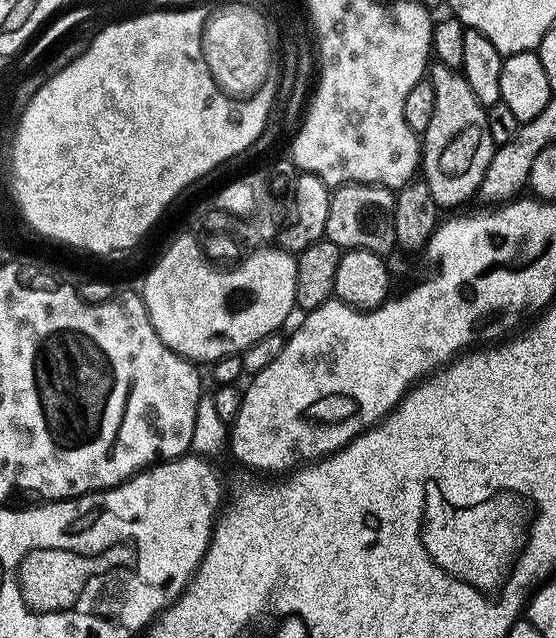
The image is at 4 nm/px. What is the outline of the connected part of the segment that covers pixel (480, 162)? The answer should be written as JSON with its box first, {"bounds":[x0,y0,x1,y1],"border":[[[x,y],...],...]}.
{"bounds":[422,63,496,211],"border":[[[436,63],[431,66],[430,80],[434,87],[434,115],[422,130],[422,177],[428,183],[430,195],[438,209],[456,211],[459,205],[466,204],[471,197],[475,198],[479,194],[480,184],[486,175],[486,167],[490,167],[496,145],[490,139],[488,110],[476,98],[474,91],[470,91],[470,83],[466,83],[463,72]]]}

